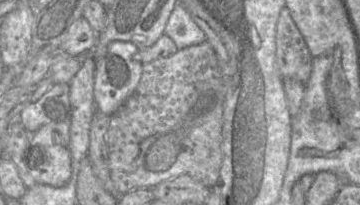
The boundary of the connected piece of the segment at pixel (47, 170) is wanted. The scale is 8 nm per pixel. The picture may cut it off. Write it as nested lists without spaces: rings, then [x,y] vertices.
[[[47,124],[40,127],[31,134],[30,147],[36,147],[43,152],[44,161],[32,172],[37,184],[49,185],[52,187],[63,187],[72,177],[71,155],[68,147],[61,144],[60,135]]]

